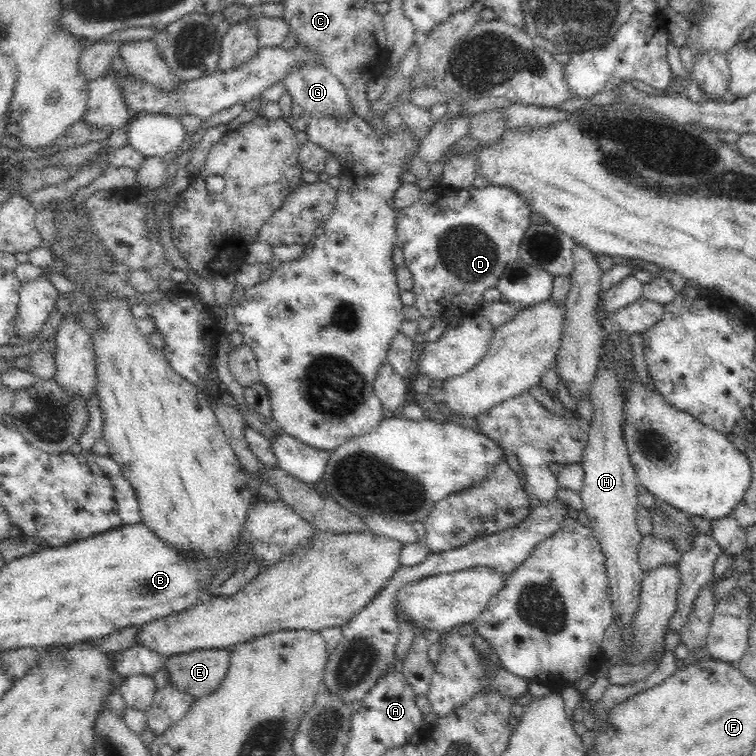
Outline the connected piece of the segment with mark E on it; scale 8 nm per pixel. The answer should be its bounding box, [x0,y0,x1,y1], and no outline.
[165,649,230,698]

